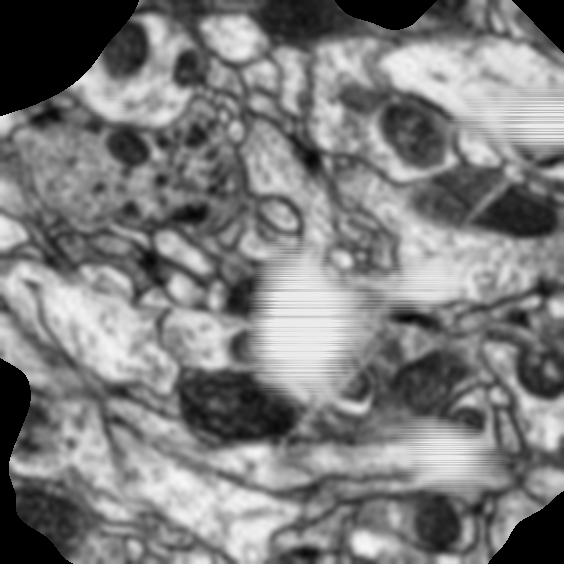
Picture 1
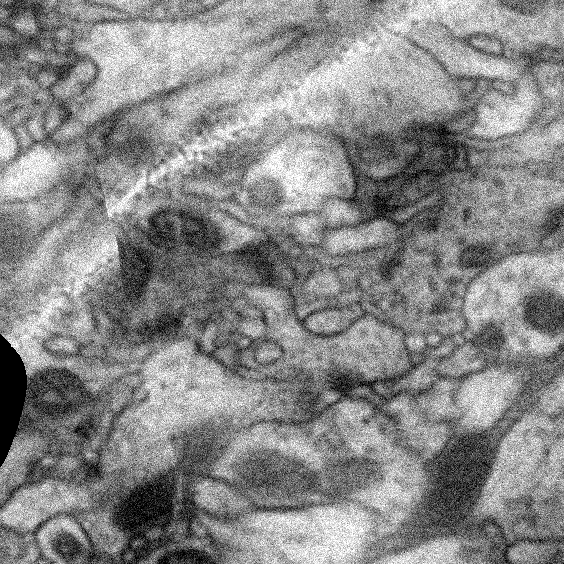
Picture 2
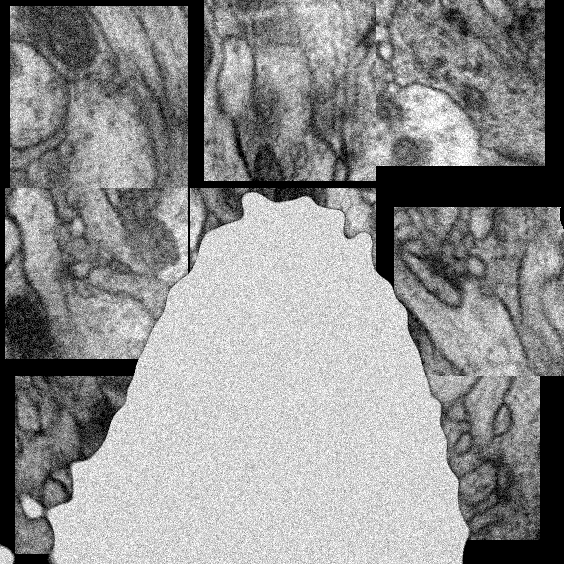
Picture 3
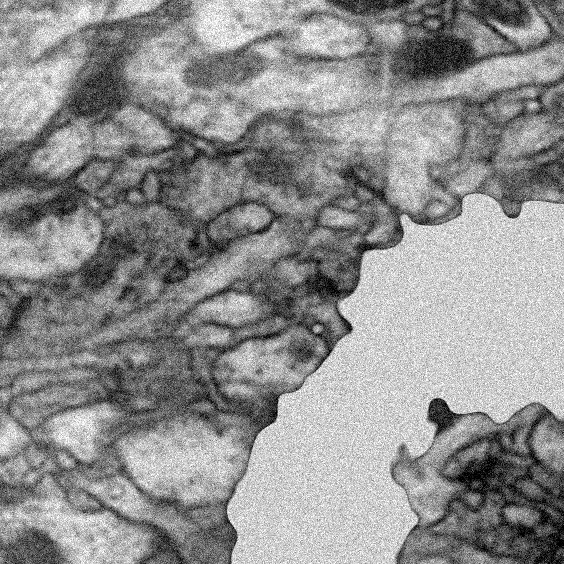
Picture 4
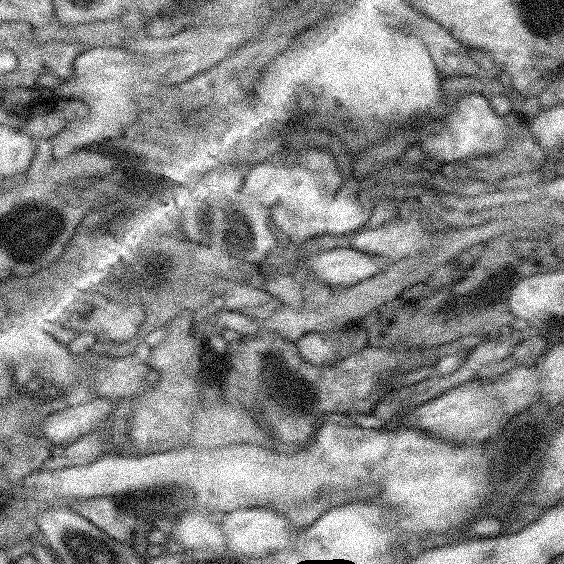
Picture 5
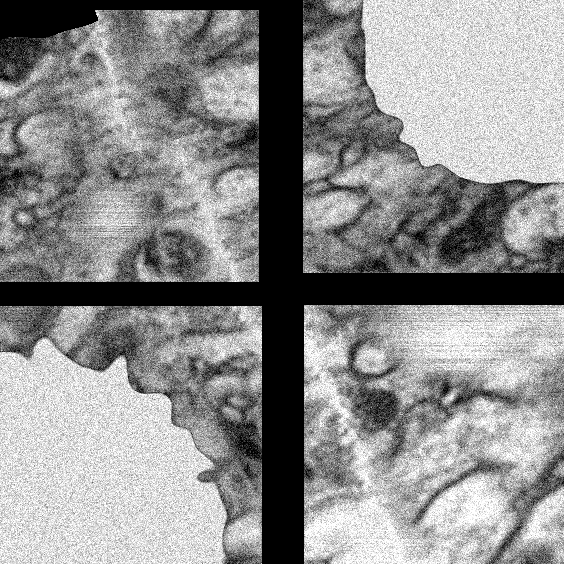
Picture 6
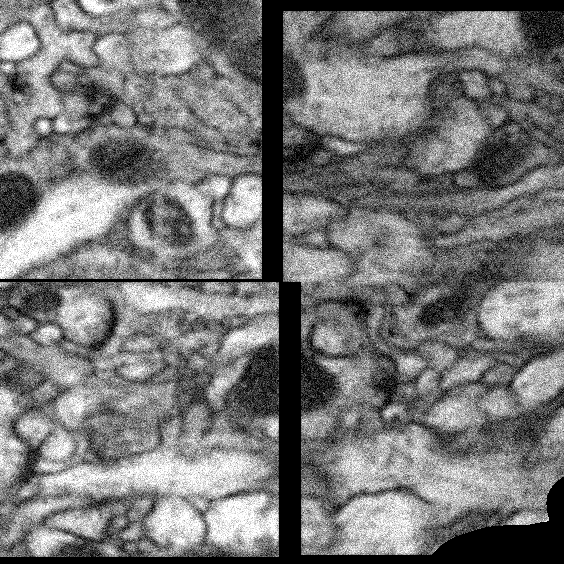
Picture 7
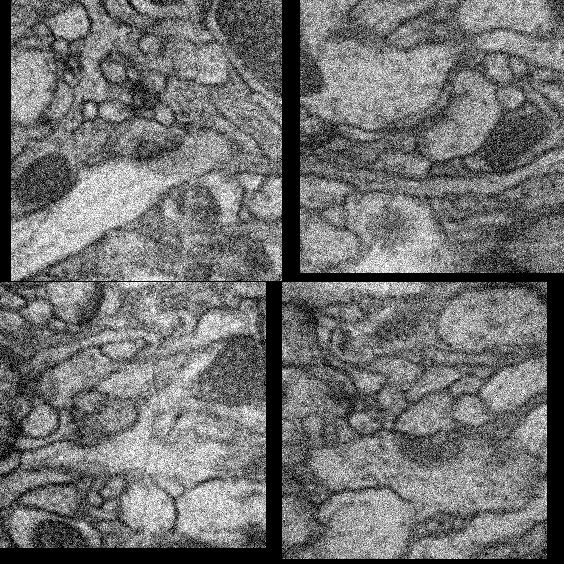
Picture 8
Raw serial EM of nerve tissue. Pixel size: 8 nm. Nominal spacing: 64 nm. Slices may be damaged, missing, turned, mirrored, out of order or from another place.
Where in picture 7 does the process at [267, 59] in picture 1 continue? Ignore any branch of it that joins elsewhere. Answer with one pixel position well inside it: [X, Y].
[499, 404]

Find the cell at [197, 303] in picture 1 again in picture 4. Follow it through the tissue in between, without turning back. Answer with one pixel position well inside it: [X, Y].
[186, 337]

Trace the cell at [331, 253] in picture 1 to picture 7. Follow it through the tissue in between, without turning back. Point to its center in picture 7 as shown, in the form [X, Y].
[195, 341]

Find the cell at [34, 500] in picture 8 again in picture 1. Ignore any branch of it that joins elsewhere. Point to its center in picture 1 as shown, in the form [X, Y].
[473, 234]

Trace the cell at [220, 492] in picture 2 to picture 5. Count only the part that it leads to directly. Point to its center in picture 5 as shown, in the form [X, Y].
[260, 534]

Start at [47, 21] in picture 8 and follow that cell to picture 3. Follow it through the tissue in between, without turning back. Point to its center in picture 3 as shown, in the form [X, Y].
[481, 220]

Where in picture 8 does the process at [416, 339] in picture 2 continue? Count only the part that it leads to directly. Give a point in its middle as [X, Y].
[392, 401]

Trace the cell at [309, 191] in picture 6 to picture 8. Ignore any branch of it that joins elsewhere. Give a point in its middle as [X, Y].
[336, 216]

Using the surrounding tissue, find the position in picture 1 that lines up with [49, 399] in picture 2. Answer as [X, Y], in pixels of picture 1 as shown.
[554, 371]

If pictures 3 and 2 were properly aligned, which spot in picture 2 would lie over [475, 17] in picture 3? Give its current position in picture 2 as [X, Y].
[385, 254]

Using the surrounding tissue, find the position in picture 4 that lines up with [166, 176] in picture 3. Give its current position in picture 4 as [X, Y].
[185, 514]

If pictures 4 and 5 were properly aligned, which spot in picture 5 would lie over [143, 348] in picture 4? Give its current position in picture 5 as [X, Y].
[447, 223]

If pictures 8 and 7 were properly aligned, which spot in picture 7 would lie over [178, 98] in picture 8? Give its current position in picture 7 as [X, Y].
[139, 96]

